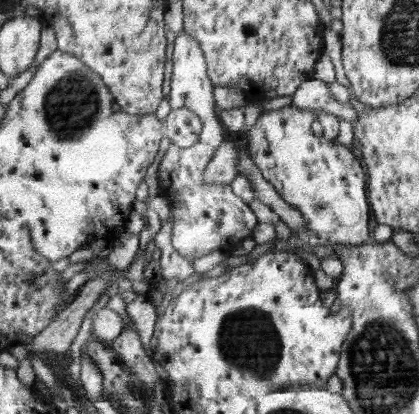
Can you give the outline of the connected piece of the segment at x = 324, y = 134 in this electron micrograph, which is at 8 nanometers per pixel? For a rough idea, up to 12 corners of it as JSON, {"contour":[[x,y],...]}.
{"contour":[[285,105],[250,156],[313,246],[369,240],[367,172],[340,118]]}

